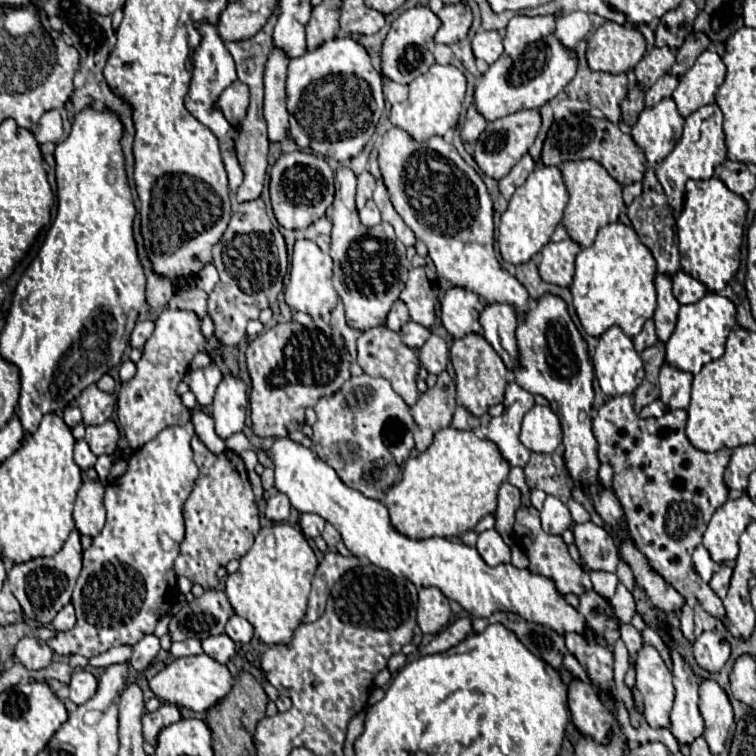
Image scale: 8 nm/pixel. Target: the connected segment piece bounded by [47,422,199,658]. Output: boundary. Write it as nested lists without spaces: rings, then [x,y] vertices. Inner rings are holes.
[[[191,422],[161,430],[151,442],[147,442],[141,450],[131,454],[127,472],[107,486],[107,494],[103,496],[107,522],[101,534],[83,552],[83,570],[71,598],[71,604],[77,612],[77,624],[73,626],[73,630],[57,632],[55,638],[47,640],[49,648],[55,654],[81,654],[91,658],[101,652],[107,652],[113,646],[135,644],[145,634],[151,634],[155,630],[157,620],[171,610],[177,596],[173,560],[177,558],[179,544],[185,536],[183,504],[195,486],[195,478],[199,476],[199,468],[193,462],[193,450],[189,444],[193,434],[195,430]]]

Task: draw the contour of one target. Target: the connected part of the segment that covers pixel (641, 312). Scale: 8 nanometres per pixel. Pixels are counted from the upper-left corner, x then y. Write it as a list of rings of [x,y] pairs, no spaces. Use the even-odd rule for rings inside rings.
[[[621,222],[603,226],[593,246],[583,248],[575,262],[571,294],[583,330],[599,338],[607,328],[617,324],[629,338],[637,336],[645,320],[655,312],[655,274],[655,258],[631,226]]]

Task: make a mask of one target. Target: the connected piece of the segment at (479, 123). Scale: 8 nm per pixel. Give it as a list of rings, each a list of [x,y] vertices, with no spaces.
[[[475,104],[469,106],[467,110],[467,116],[465,116],[465,124],[463,124],[463,130],[461,130],[461,136],[465,142],[475,142],[479,138],[479,134],[485,130],[487,126],[487,120],[477,112]]]

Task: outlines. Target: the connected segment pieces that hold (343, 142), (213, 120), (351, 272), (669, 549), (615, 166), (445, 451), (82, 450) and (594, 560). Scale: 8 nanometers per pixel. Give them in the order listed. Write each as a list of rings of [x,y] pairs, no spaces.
[[[337,36],[323,42],[315,50],[307,50],[303,56],[293,58],[287,74],[287,112],[289,112],[289,134],[299,148],[311,148],[315,154],[347,162],[357,156],[379,122],[383,112],[381,72],[373,68],[367,50],[349,36]]]
[[[197,24],[201,34],[203,34],[203,42],[199,44],[199,48],[195,50],[193,54],[193,78],[191,78],[191,86],[189,86],[189,92],[185,96],[185,108],[201,122],[205,124],[219,140],[219,148],[221,148],[221,156],[223,156],[223,162],[225,162],[225,170],[229,174],[229,188],[231,192],[235,194],[237,186],[241,184],[243,180],[243,174],[241,174],[241,168],[237,164],[237,156],[235,156],[235,150],[233,150],[233,138],[235,138],[235,128],[223,118],[221,112],[215,110],[215,100],[217,96],[237,80],[235,62],[225,48],[223,40],[220,38],[217,32],[216,26],[211,24]]]
[[[339,168],[335,172],[335,202],[333,202],[333,212],[331,212],[331,220],[333,220],[333,232],[331,232],[331,258],[333,258],[333,286],[345,306],[345,316],[347,316],[347,324],[359,332],[363,330],[371,330],[375,326],[385,324],[385,318],[393,306],[393,302],[399,298],[401,290],[405,288],[407,282],[407,274],[411,268],[411,262],[407,260],[405,254],[405,244],[395,236],[393,226],[387,222],[381,222],[379,226],[367,228],[359,222],[357,216],[357,208],[355,208],[355,174],[349,168]]]
[[[623,394],[619,398],[609,398],[597,412],[593,420],[593,434],[599,442],[599,460],[613,466],[613,490],[619,498],[623,512],[629,522],[629,534],[635,542],[635,546],[645,554],[651,568],[659,572],[679,594],[685,598],[695,598],[705,612],[709,612],[713,618],[725,622],[727,614],[723,610],[721,598],[705,584],[699,574],[693,568],[691,554],[695,546],[701,544],[703,532],[713,516],[713,512],[727,502],[729,488],[725,486],[723,472],[729,464],[731,450],[723,448],[717,452],[701,452],[691,446],[691,442],[685,436],[685,424],[687,424],[687,410],[675,410],[665,412],[661,418],[647,418],[641,420],[633,410],[633,396]]]
[[[567,118],[561,122],[553,122],[549,128],[547,140],[543,144],[541,162],[547,166],[557,166],[567,160],[585,160],[591,158],[607,168],[607,172],[623,186],[641,182],[645,178],[645,154],[639,150],[631,134],[625,134],[619,130],[619,126],[611,124],[609,120],[597,120],[597,118]]]
[[[449,426],[435,434],[433,444],[425,452],[407,460],[401,482],[387,490],[383,504],[391,514],[393,526],[409,538],[421,540],[433,536],[443,536],[443,538],[461,536],[467,530],[473,530],[483,516],[493,514],[497,510],[497,492],[499,486],[507,480],[509,470],[511,470],[509,462],[501,456],[495,442],[487,438],[477,438],[473,430],[457,430]]]
[[[79,440],[75,444],[75,462],[77,462],[77,466],[81,470],[89,470],[95,464],[95,460],[97,460],[97,456],[91,452],[91,448],[87,446],[87,442]]]
[[[585,522],[585,524],[575,524],[573,534],[583,564],[589,570],[615,572],[619,564],[619,552],[617,552],[617,544],[605,532],[605,528],[593,522]]]

